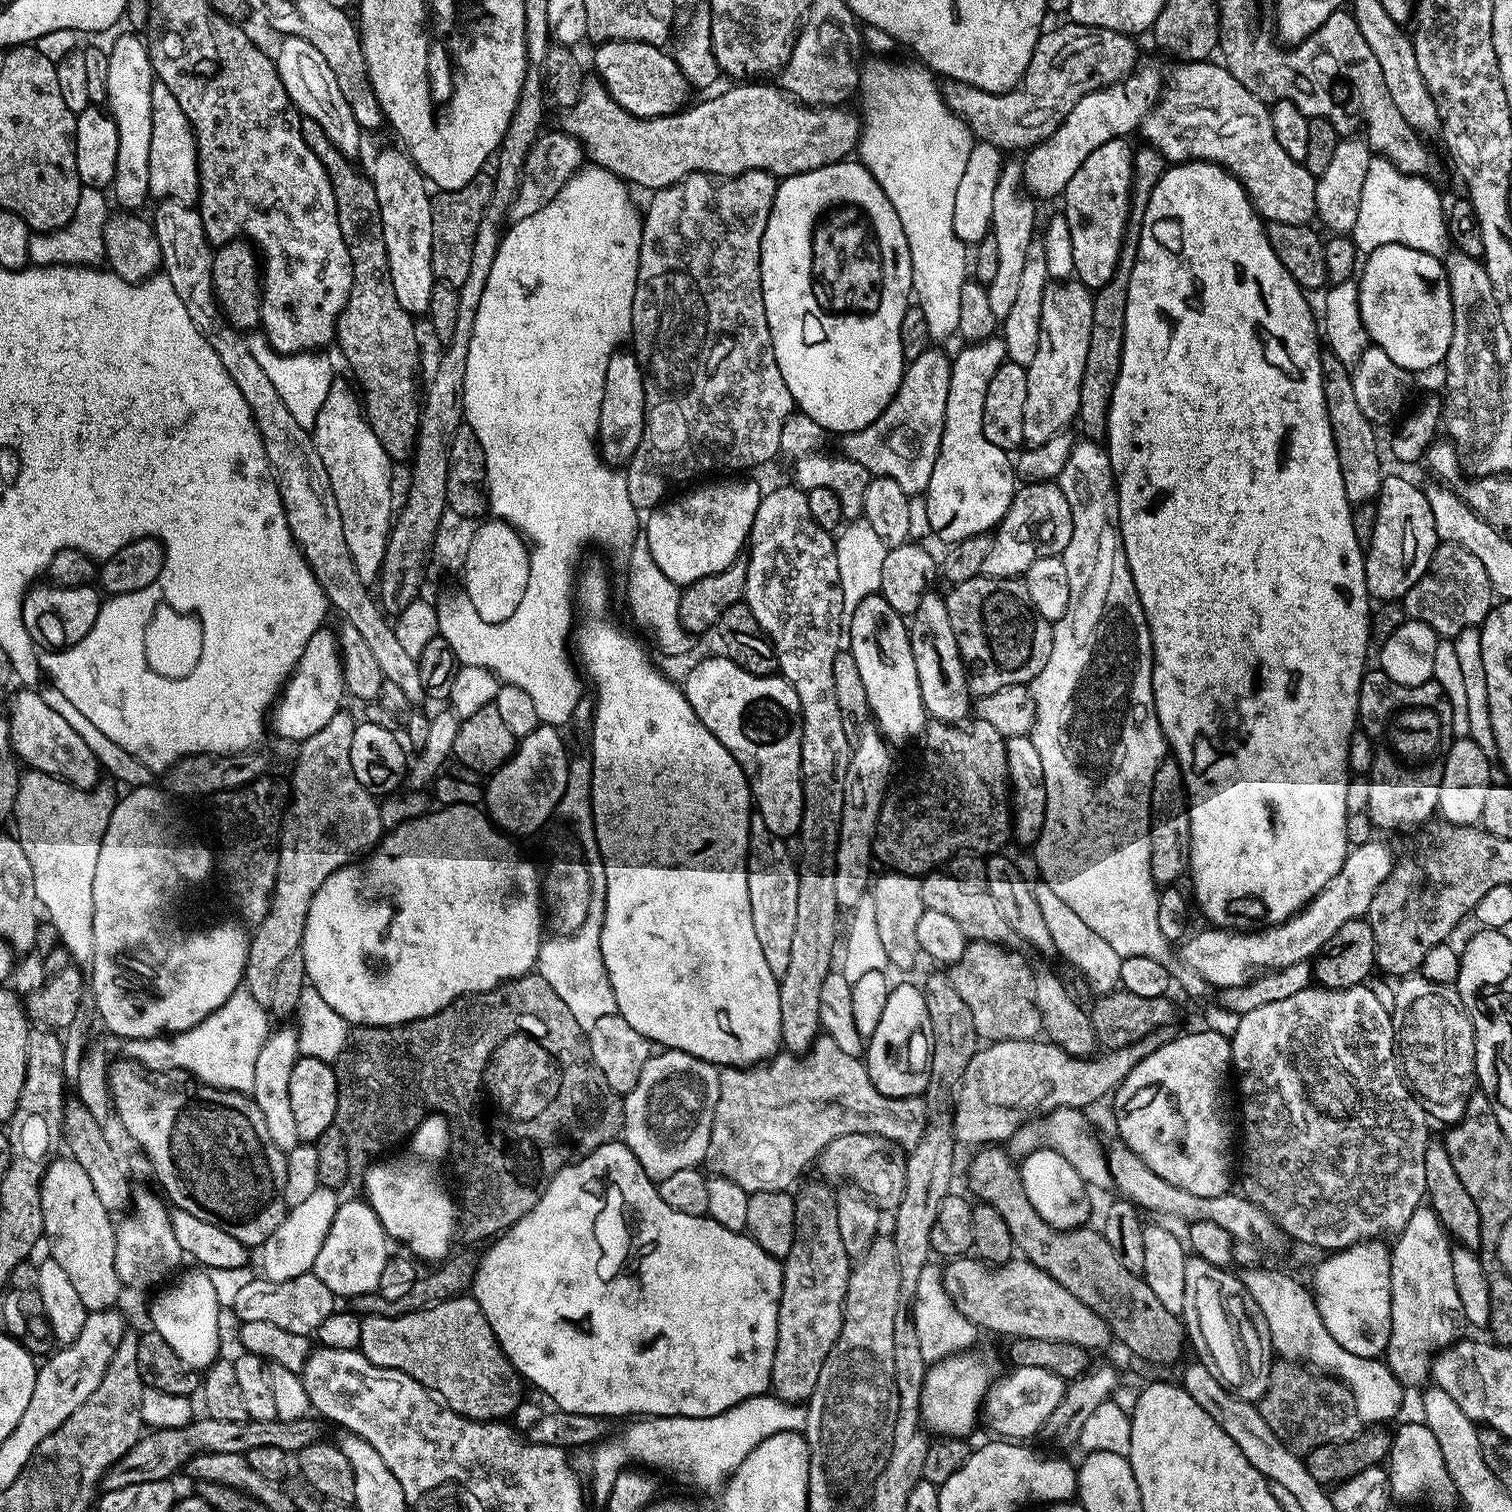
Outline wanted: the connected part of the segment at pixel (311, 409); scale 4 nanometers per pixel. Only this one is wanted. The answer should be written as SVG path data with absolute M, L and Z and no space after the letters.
M260 332L249 333L245 340L247 349L254 357L254 362L257 362L258 366L265 371L266 378L273 383L274 390L278 391L278 396L282 398L282 402L285 402L294 420L303 428L310 430L326 400L326 394L334 383L329 360L320 352L299 352L295 356L283 356L269 346L268 340Z

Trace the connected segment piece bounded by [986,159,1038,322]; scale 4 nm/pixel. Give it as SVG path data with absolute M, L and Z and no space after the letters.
M1009 159L1004 167L1000 170L1000 177L998 178L998 186L994 190L994 210L992 211L992 226L990 234L994 238L998 238L998 271L994 282L987 284L987 290L990 294L990 306L992 307L994 318L998 322L1003 322L1006 314L1010 314L1010 309L1014 306L1014 301L1017 298L1018 290L1020 289L1020 279L1022 278L1022 269L1026 267L1026 258L1030 246L1034 242L1035 234L1037 235L1038 226L1036 230L1036 208L1033 197L1029 195L1024 189L1024 165L1019 159Z

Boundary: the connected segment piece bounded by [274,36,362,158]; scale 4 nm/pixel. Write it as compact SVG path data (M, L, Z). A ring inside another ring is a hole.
M285 36L279 41L280 49L274 52L276 69L282 78L282 86L286 86L286 94L292 100L301 117L318 122L322 130L326 130L326 138L334 142L338 150L349 158L356 158L360 152L360 136L362 129L354 118L346 98L342 98L342 90L338 90L338 82L334 79L334 70L330 70L326 58L297 36Z

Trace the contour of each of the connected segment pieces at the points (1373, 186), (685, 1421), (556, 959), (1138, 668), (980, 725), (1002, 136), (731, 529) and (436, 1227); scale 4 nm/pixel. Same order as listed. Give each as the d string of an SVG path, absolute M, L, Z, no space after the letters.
M1374 158L1370 170L1366 170L1366 183L1362 185L1358 222L1350 233L1357 251L1367 254L1379 248L1410 246L1431 256L1447 257L1450 228L1446 220L1444 224L1444 204L1432 183L1422 176L1407 176L1389 160Z
M765 1394L752 1396L717 1416L686 1418L685 1416L654 1416L660 1424L660 1448L672 1448L672 1464L692 1468L693 1481L708 1488L719 1489L732 1473L742 1466L746 1454L766 1438L779 1432L800 1432L806 1426L807 1411L797 1405L787 1404L777 1396Z
M586 922L568 936L552 934L541 939L534 969L535 975L550 982L554 994L558 994L566 1010L570 1010L578 1026L586 1030L592 1028L598 1018L617 1015L614 990L610 986L608 971L602 962L601 934L602 926L599 922Z
M1087 438L1073 443L1072 453L1070 458L1066 458L1066 466L1062 466L1062 474L1058 477L1058 483L1062 494L1068 497L1070 502L1070 514L1072 515L1072 521L1074 522L1074 530L1070 534L1070 542L1066 546L1066 550L1063 552L1064 564L1068 568L1068 577L1070 578L1070 606L1068 607L1068 615L1062 620L1055 621L1052 630L1052 650L1050 652L1050 658L1046 658L1046 666L1043 672L1039 672L1036 678L1032 680L1031 687L1034 689L1034 706L1036 707L1036 717L1034 718L1034 739L1038 746L1038 759L1042 762L1042 775L1046 778L1046 810L1044 811L1044 825L1040 831L1040 836L1037 838L1034 851L1036 851L1036 864L1040 867L1039 874L1042 880L1049 884L1050 888L1054 890L1055 894L1058 894L1059 898L1062 898L1063 902L1066 902L1070 909L1074 910L1078 914L1079 918L1082 918L1086 925L1090 926L1103 939L1103 941L1110 944L1111 949L1122 957L1126 956L1141 956L1142 958L1154 958L1158 961L1163 961L1164 948L1166 948L1166 941L1162 938L1162 930L1158 930L1158 898L1160 892L1158 891L1158 885L1154 882L1154 878L1150 874L1150 838L1148 832L1152 828L1152 803L1150 802L1150 786L1154 782L1154 770L1158 770L1158 766L1166 758L1166 741L1162 730L1160 729L1160 723L1158 722L1158 714L1156 713L1156 707L1152 705L1154 702L1154 694L1152 693L1152 631L1148 628L1148 623L1144 617L1144 611L1140 605L1140 599L1138 594L1134 590L1134 578L1130 574L1130 566L1126 562L1126 554L1124 553L1124 543L1120 537L1120 511L1118 510L1118 498L1116 497L1116 477L1112 475L1112 463L1108 457L1107 451L1099 443L1093 442Z
M979 718L959 724L929 723L922 733L924 757L920 760L920 773L909 784L893 787L885 795L880 821L876 824L876 839L872 842L875 859L889 869L923 877L947 865L952 857L962 852L999 853L1003 849L1000 847L1010 840L1010 785L1005 739L990 722Z
M1065 22L1061 28L1049 27L1034 46L1034 58L1030 58L1030 66L1016 87L1008 92L987 92L978 90L969 84L957 80L948 80L943 85L944 101L955 116L961 116L972 130L973 137L985 144L993 144L995 148L1021 148L1027 150L1033 144L1040 144L1058 130L1058 126L1074 110L1078 98L1086 98L1099 88L1111 84L1118 84L1132 75L1133 68L1137 67L1136 44L1131 35L1106 30L1105 28L1091 28L1085 24Z
M748 478L717 479L717 484L704 484L647 513L648 525L643 525L642 530L650 542L654 562L658 562L670 582L687 586L698 582L698 578L718 574L745 551L754 514L758 514L762 487L756 480L744 479Z
M429 1114L418 1126L416 1144L412 1144L410 1155L396 1160L396 1164L376 1166L371 1163L364 1170L363 1195L368 1205L378 1214L384 1227L384 1235L405 1244L407 1251L417 1261L440 1262L449 1255L452 1232L457 1231L454 1214L449 1208L451 1196L436 1188L436 1166L444 1164L449 1157L448 1121L443 1115Z

